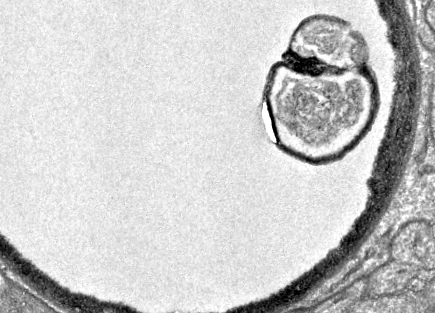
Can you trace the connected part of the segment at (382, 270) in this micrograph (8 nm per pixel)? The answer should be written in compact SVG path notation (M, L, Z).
M391 259L367 277L367 296L377 297L403 292L408 282L419 274L419 270L414 265Z

